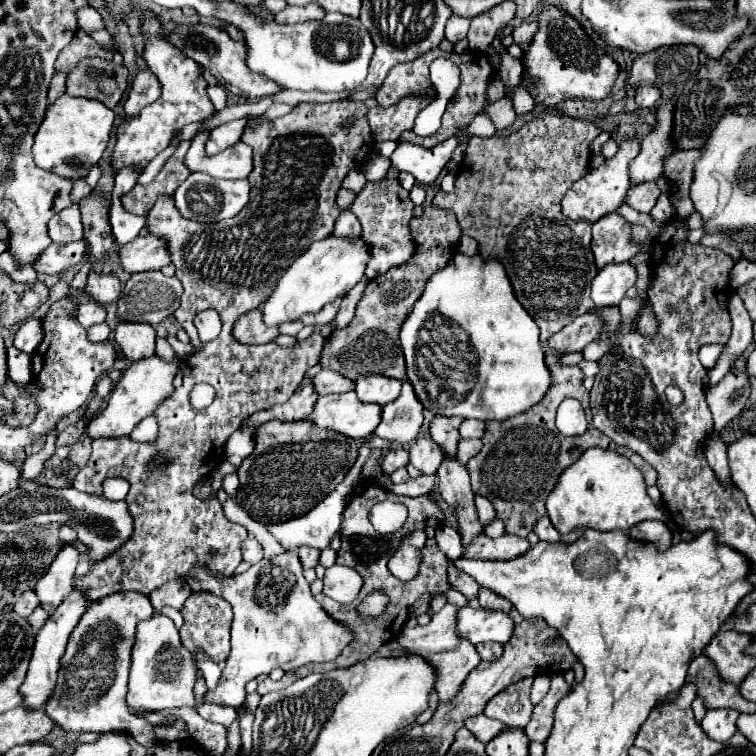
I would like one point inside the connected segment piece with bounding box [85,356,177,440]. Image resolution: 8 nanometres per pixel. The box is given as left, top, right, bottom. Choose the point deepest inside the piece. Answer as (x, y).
(143, 386)

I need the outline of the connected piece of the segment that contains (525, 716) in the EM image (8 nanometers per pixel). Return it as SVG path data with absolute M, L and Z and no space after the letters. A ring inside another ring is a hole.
M523 678L521 682L511 684L507 690L495 694L487 702L485 714L493 720L503 722L507 728L525 728L533 710L529 692L531 692L531 678Z

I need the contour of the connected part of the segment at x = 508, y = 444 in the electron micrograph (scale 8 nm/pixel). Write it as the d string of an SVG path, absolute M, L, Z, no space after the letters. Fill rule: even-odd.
M549 350L547 366L553 376L553 386L551 386L549 394L537 406L527 410L525 414L519 414L519 416L503 420L503 422L487 422L485 434L481 438L483 448L479 454L475 454L467 462L473 492L489 498L495 506L497 518L501 518L505 522L505 528L511 534L517 534L523 538L533 530L533 524L541 516L547 514L545 500L547 500L549 492L553 490L553 486L557 484L557 478L561 476L565 466L571 466L581 456L581 452L587 450L589 446L617 450L619 454L627 456L645 474L647 486L653 486L657 482L657 472L637 452L613 444L611 438L607 438L599 430L589 428L583 436L575 436L575 438L569 438L569 436L563 436L561 432L557 432L555 412L557 412L557 406L565 398L575 398L575 400L583 402L585 412L589 416L589 392L583 386L585 376L579 366L561 364L561 358L563 358L563 354L557 354L557 350L555 352Z

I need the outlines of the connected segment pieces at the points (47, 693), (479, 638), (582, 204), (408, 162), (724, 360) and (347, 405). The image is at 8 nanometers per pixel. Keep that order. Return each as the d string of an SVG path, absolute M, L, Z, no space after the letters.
M77 586L73 588L73 594L69 594L69 598L65 602L61 602L61 606L57 606L55 614L49 616L49 620L45 622L45 626L37 632L35 638L35 648L33 648L33 658L27 670L27 678L21 684L21 694L23 694L23 704L27 708L43 708L47 704L47 700L51 698L51 692L55 688L57 682L57 670L59 670L59 660L65 652L67 646L67 638L73 632L73 628L77 626L79 618L85 614L87 610L87 602L85 602L85 594L81 594L81 590L77 590Z
M465 606L457 618L457 632L469 642L507 642L515 624L507 612L487 612L481 608Z
M629 136L629 138L621 140L621 142L619 142L619 150L617 150L617 154L615 154L613 158L605 160L605 162L601 164L601 168L589 170L587 176L583 176L579 182L575 182L575 184L569 188L569 192L567 192L565 198L561 200L563 214L569 216L571 220L581 220L581 218L585 218L585 220L595 222L595 220L599 220L601 216L605 216L605 214L617 210L617 208L623 204L625 194L627 194L627 190L629 190L627 166L629 166L629 162L637 156L637 152L639 152L639 140L637 140L635 136Z
M449 138L433 148L423 148L423 146L405 142L397 146L389 162L395 170L405 170L413 174L419 184L427 186L439 178L445 164L451 160L455 148L457 148L455 138Z
M731 294L731 298L729 298L729 312L731 312L731 320L733 320L733 334L731 334L729 342L723 346L723 352L721 352L715 368L707 372L705 382L703 382L705 388L717 384L731 370L735 358L741 352L745 352L753 342L751 318L749 318L749 314L737 294Z
M329 394L321 396L309 416L317 428L341 432L351 438L369 438L381 422L381 406L359 402L357 394Z

